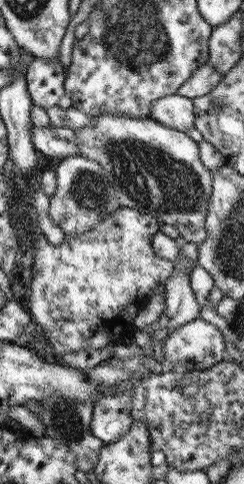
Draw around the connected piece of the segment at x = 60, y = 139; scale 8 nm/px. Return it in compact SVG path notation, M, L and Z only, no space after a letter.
M31 127L31 143L35 150L43 155L52 155L53 159L75 156L77 143L75 143L74 131L69 128Z

